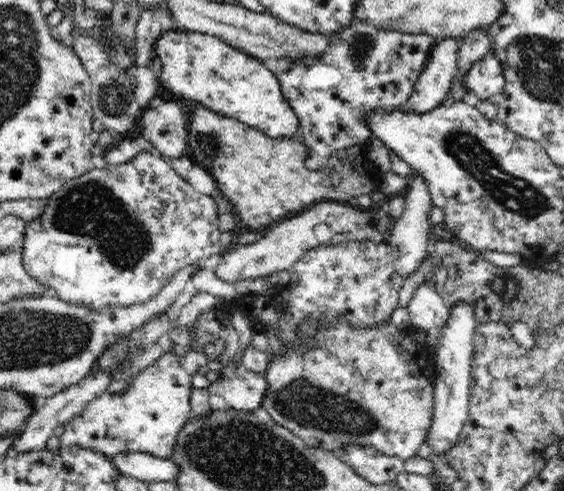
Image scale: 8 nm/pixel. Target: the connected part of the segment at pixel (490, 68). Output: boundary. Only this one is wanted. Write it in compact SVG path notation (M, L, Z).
M491 51L475 64L469 73L468 85L480 99L489 99L504 92L507 79L499 56Z

